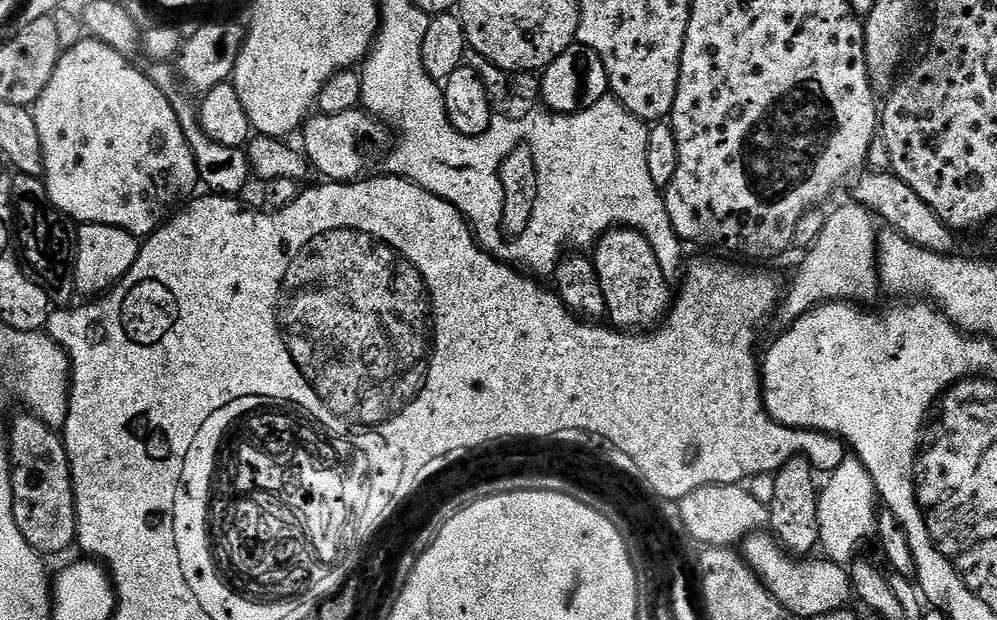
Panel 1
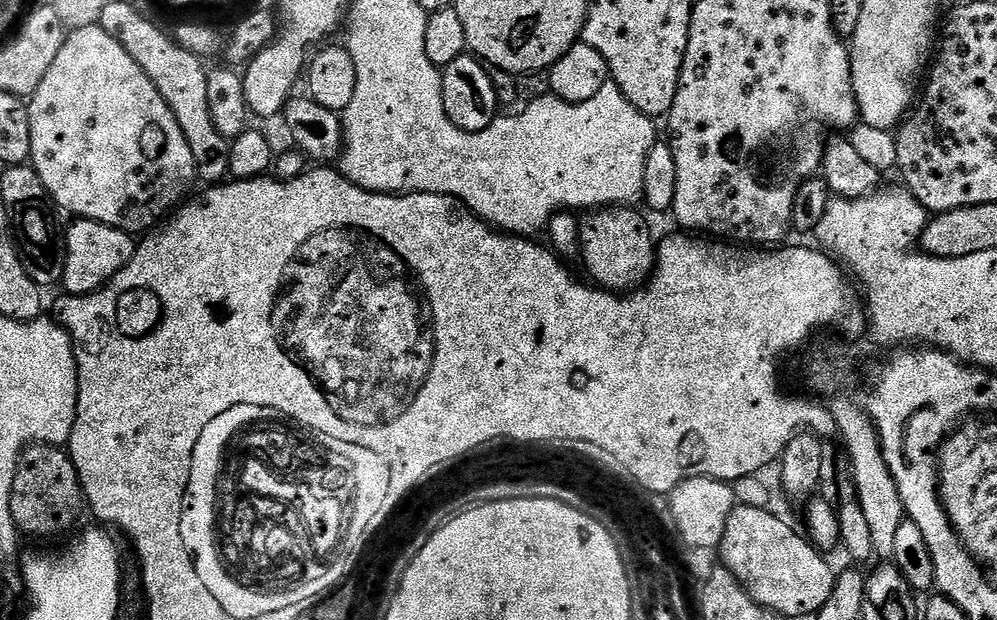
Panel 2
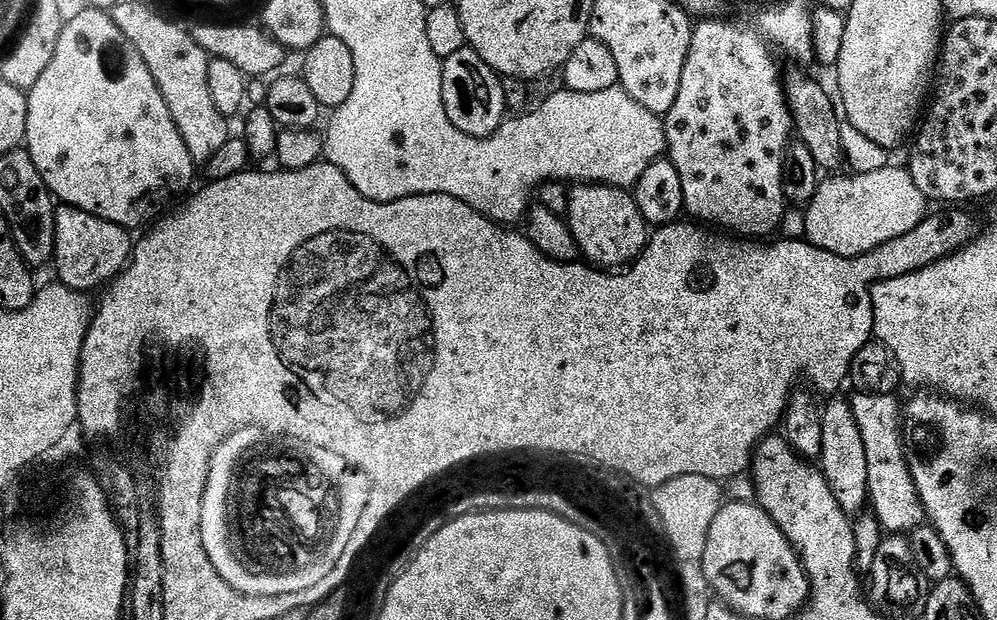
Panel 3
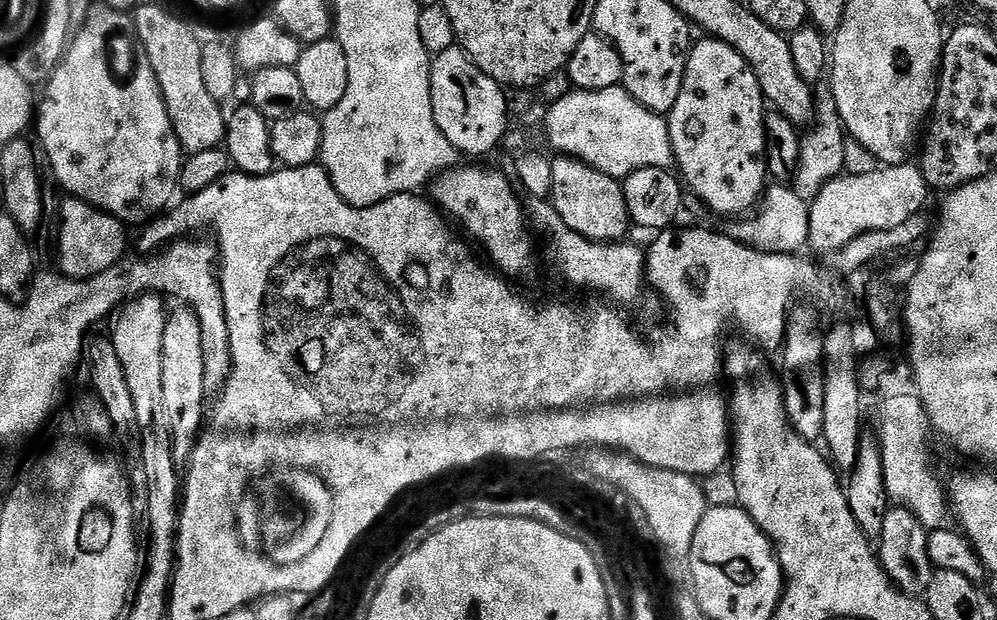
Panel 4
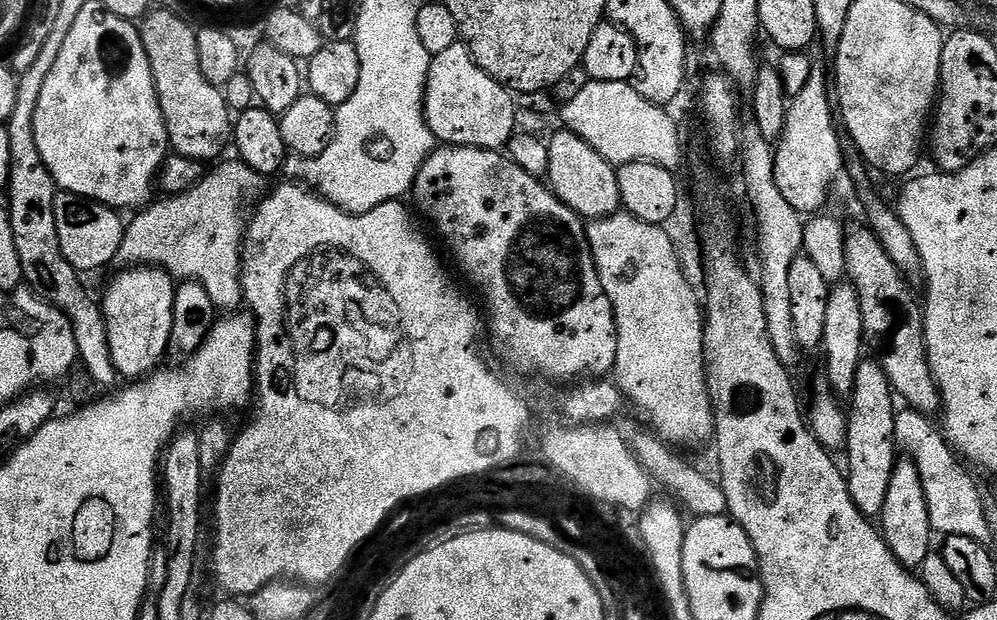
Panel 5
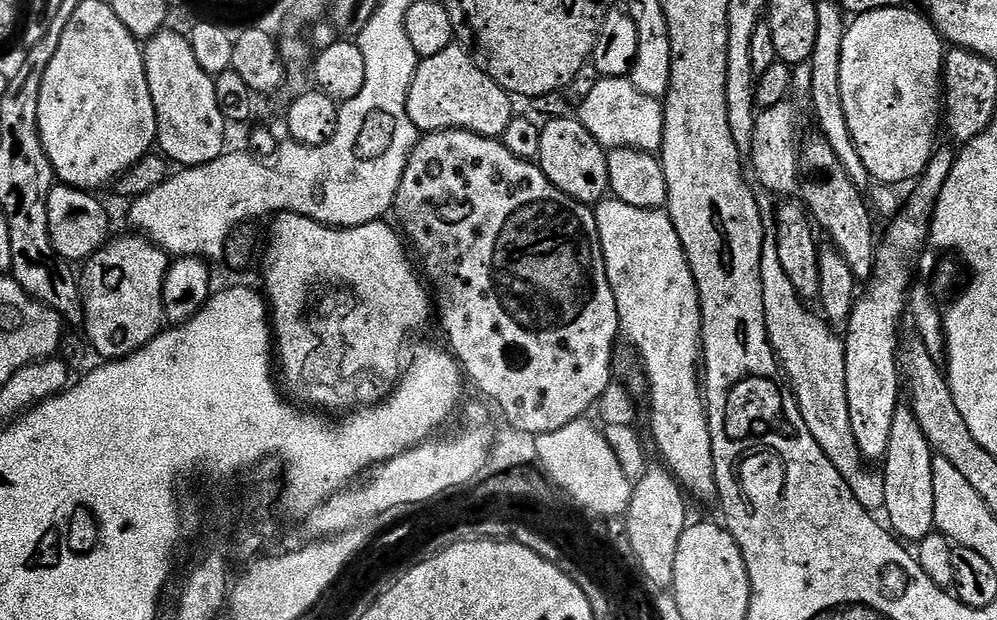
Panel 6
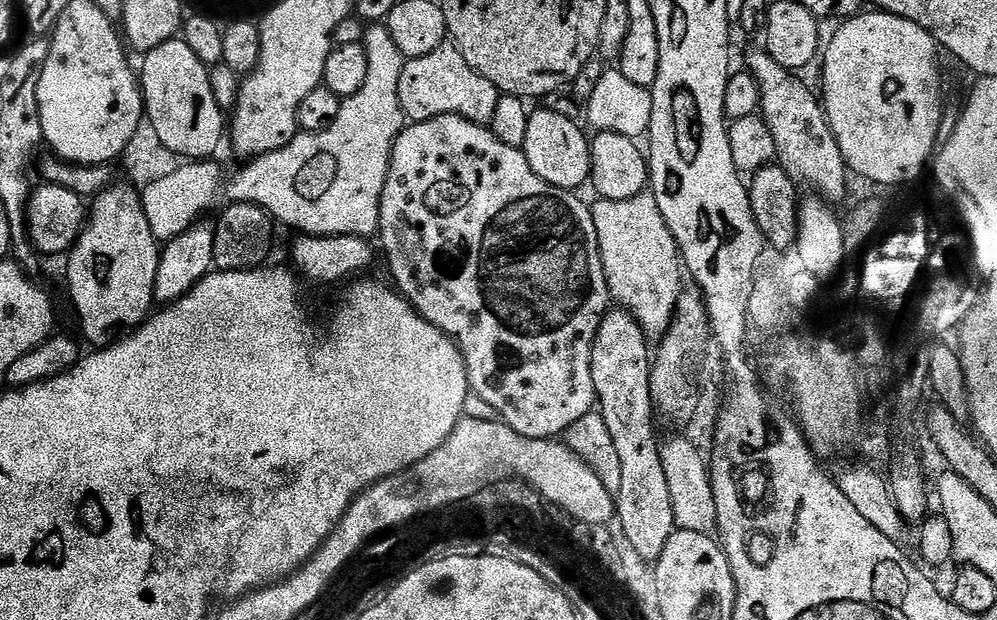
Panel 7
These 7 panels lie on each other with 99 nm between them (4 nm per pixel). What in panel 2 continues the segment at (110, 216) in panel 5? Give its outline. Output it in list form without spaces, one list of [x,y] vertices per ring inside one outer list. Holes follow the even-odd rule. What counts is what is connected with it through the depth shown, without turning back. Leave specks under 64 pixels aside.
[[[97,220],[71,221],[68,232],[64,236],[66,254],[66,270],[62,281],[62,288],[69,296],[89,296],[98,292],[108,281],[116,277],[130,262],[136,253],[137,241],[129,233],[118,230],[114,226],[106,226]]]

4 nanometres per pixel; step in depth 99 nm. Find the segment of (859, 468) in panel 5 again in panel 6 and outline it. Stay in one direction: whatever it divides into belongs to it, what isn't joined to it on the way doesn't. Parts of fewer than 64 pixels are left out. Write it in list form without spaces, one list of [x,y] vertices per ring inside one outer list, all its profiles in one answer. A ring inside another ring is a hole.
[[[941,145],[935,149],[926,169],[917,179],[916,188],[908,202],[906,210],[891,221],[888,233],[882,236],[876,254],[876,268],[872,271],[871,280],[867,281],[865,290],[857,299],[843,333],[844,353],[846,354],[846,402],[850,406],[850,427],[854,429],[854,438],[858,441],[858,450],[864,455],[865,461],[883,461],[886,446],[890,446],[891,423],[894,422],[894,410],[902,402],[902,377],[898,367],[898,340],[900,334],[900,311],[905,311],[908,302],[908,291],[914,283],[912,267],[916,264],[916,255],[930,240],[930,215],[942,192],[946,179],[953,168],[957,151],[955,147]]]

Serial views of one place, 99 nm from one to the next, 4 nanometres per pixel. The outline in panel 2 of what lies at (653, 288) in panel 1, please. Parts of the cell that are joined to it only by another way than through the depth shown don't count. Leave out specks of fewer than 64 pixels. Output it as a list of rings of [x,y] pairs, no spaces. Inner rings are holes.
[[[630,206],[597,209],[581,221],[580,260],[590,278],[607,291],[628,292],[641,287],[655,268],[656,237],[636,210]]]

